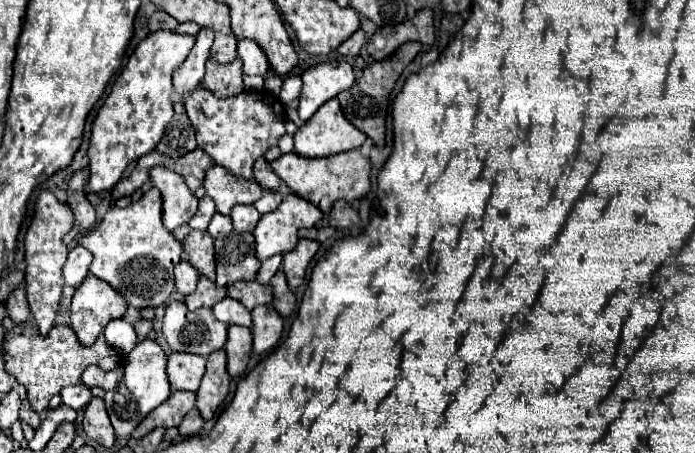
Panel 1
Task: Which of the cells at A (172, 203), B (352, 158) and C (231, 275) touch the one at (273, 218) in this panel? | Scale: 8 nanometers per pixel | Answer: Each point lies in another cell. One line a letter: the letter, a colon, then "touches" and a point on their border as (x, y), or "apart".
A: apart
B: touches (309, 202)
C: touches (254, 248)

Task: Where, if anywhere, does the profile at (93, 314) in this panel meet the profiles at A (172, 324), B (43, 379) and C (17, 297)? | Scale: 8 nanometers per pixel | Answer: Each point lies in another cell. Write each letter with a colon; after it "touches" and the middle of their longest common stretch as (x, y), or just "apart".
A: apart
B: touches (78, 339)
C: apart

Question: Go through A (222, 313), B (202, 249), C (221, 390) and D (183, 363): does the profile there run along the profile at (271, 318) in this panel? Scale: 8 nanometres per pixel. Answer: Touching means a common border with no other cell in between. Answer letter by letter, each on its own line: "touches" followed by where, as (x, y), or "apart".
A: touches (251, 319)
B: apart
C: apart
D: apart

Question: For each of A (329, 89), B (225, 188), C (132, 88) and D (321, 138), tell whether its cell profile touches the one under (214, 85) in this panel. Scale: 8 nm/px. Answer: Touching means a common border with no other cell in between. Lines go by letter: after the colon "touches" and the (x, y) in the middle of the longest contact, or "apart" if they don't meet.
A: apart
B: apart
C: apart
D: apart

